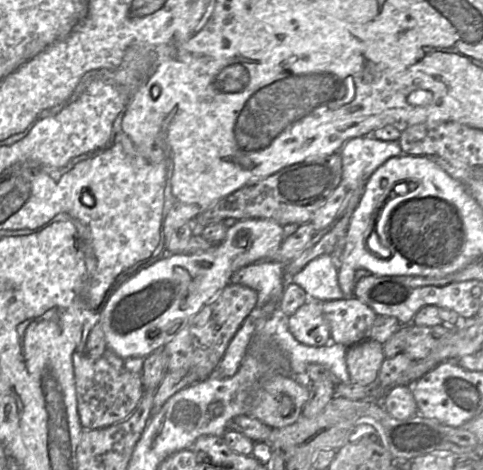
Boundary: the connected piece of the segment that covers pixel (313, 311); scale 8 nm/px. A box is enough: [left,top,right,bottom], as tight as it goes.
[288,299,331,347]

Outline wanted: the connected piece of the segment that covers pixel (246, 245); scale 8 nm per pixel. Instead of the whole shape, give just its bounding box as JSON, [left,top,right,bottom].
[99,219,283,359]

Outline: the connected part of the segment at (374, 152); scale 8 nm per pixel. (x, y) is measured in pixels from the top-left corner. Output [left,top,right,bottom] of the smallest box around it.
[341,135,402,187]

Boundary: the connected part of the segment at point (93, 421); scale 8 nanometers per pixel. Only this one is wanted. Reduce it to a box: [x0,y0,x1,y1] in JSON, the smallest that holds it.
[72,351,144,430]

